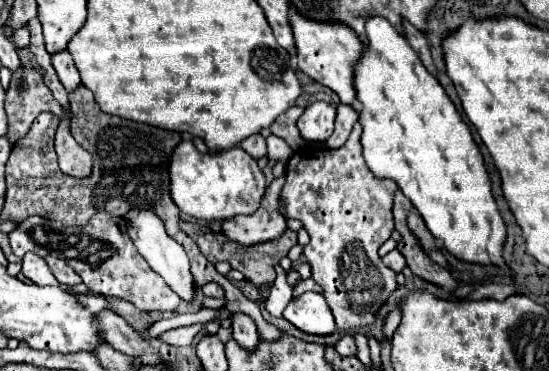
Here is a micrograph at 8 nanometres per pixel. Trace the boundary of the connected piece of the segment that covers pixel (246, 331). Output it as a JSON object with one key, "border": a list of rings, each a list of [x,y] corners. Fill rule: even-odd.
{"border":[[[242,312],[232,314],[232,328],[234,328],[234,340],[238,340],[238,344],[244,350],[254,350],[260,336],[258,336],[258,330],[252,318]]]}

